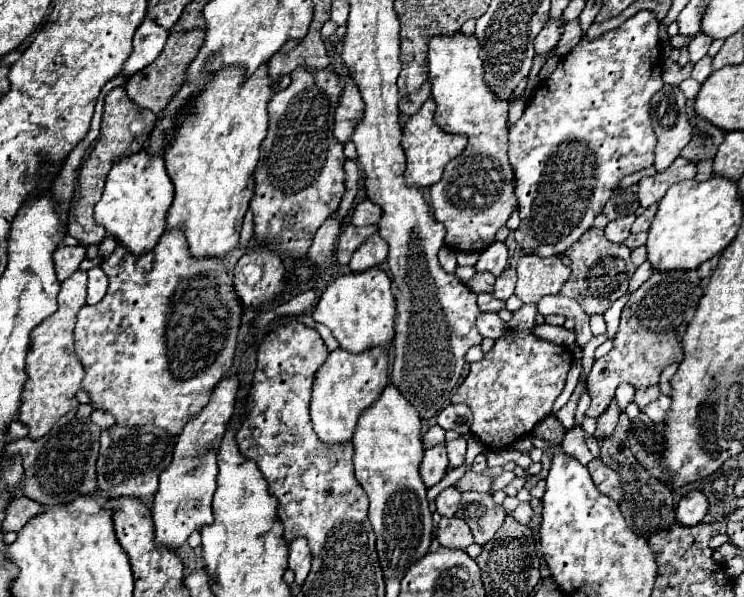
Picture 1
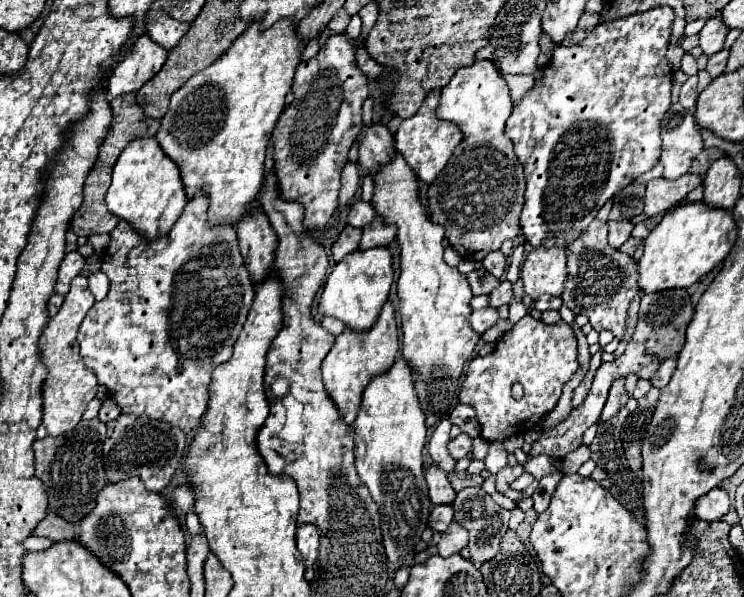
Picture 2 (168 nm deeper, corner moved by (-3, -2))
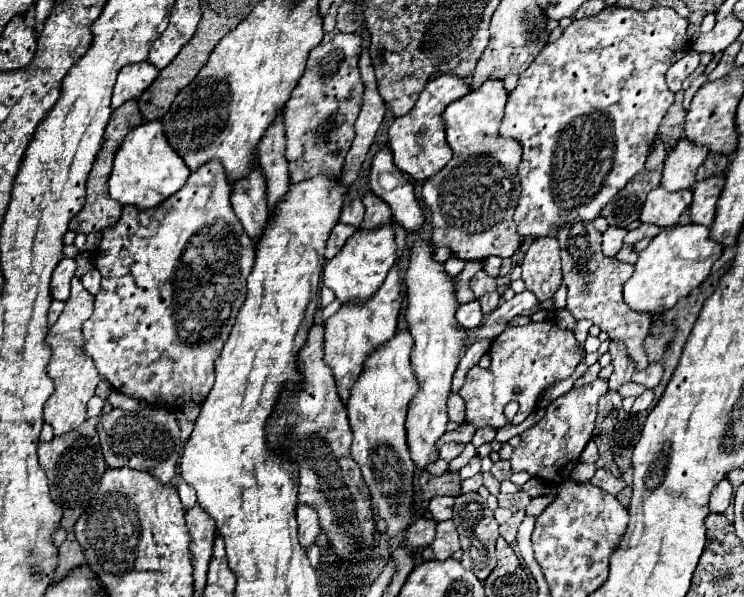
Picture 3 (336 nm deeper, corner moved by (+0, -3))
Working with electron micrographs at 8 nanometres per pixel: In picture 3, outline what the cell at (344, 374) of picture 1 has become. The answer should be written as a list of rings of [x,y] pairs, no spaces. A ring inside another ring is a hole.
[[[395,264],[381,288],[365,302],[343,304],[331,318],[325,320],[325,362],[333,370],[337,392],[343,402],[347,402],[353,384],[361,374],[361,364],[365,358],[381,344],[385,344],[397,332],[397,318],[403,304],[399,266]]]

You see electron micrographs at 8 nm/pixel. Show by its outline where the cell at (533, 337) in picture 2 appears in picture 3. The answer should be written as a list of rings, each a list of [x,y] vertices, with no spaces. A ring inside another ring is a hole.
[[[555,318],[545,322],[531,322],[517,328],[509,326],[493,340],[489,354],[491,368],[483,370],[479,366],[473,366],[459,390],[459,396],[465,400],[465,422],[475,424],[477,428],[505,426],[507,418],[503,414],[503,408],[509,400],[519,402],[519,412],[515,414],[513,424],[523,422],[537,406],[541,392],[547,386],[569,378],[581,362],[579,342],[573,330],[563,328]],[[515,388],[519,388],[519,394],[515,392]]]

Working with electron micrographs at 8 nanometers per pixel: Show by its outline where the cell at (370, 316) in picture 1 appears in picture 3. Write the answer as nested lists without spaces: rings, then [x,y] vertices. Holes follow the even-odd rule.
[[[391,222],[377,226],[373,230],[357,230],[347,244],[329,260],[323,268],[323,282],[335,292],[341,302],[349,300],[367,300],[383,284],[389,268],[395,264],[395,228]]]

